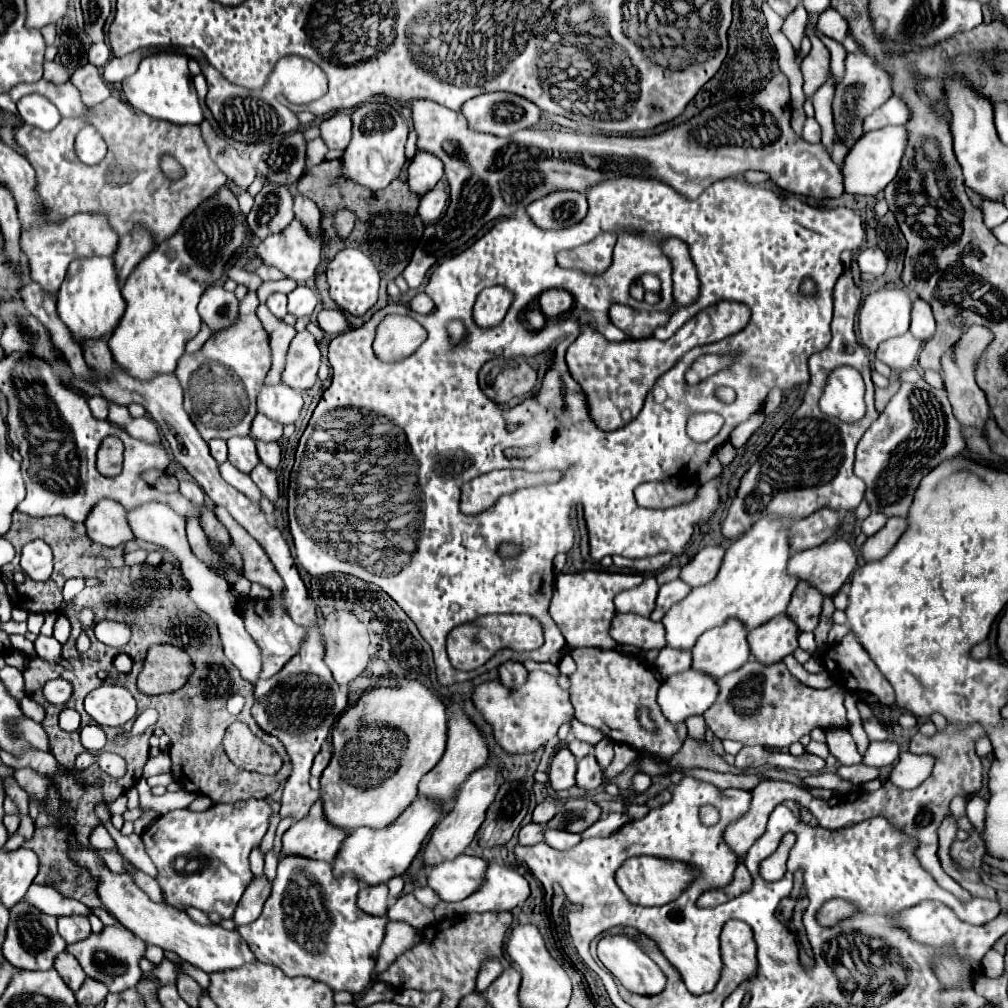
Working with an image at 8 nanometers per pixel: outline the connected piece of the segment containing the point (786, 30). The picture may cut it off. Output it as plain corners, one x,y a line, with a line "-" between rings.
798,5
797,8
786,17
782,25
782,32
791,42
794,48
795,60
799,64
802,61
802,59
798,57
800,43
805,36
808,18
808,13
803,5

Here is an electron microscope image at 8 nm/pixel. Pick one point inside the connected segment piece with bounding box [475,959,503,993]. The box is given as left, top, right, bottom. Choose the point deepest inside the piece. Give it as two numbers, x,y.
492,969

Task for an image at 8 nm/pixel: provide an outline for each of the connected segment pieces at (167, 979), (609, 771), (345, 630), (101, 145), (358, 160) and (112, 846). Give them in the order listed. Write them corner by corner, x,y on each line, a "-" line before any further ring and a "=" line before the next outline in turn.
163,959
163,961
151,971
151,975
157,977
161,985
167,985
167,983
175,983
175,975
177,975
177,971
179,971
177,965
173,965
171,961
=
615,743
615,759
605,769
605,775
607,777
613,777
613,775
621,773
632,761
637,759
638,755
638,752
633,747
629,747
625,743
=
337,611
337,615
327,625
323,625
321,637
325,639
325,655
323,655
323,661
331,669
335,681
343,689
347,689
347,685
351,681
355,681
367,669
367,665
369,665
369,659
371,659
369,631
367,631
367,627
353,613
=
87,125
87,127
81,129
81,133
77,135
75,151
77,151
77,157
79,157
83,163
95,165
95,163
99,163
99,161
105,157
107,145
105,145
105,141
95,133
95,129
=
381,95
369,103
359,105
351,111
353,117
353,139
343,155
343,177
357,181
359,185
379,191
385,189
393,179
399,177
401,167
405,165
405,141
409,127
405,125
401,113
=
97,827
97,831
91,833
91,845
95,847
103,847
107,851
119,851
117,843
113,841
113,837
109,835
109,831
105,827

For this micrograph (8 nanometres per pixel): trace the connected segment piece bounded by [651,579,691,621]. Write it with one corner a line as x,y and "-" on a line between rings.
675,579
671,583
665,583
661,585
659,589
659,595
657,595
657,605
655,605
655,611
651,613
651,619
653,621
661,621
663,615
679,601
683,601
687,595
689,595
691,587
687,587
687,583
683,583
681,579

